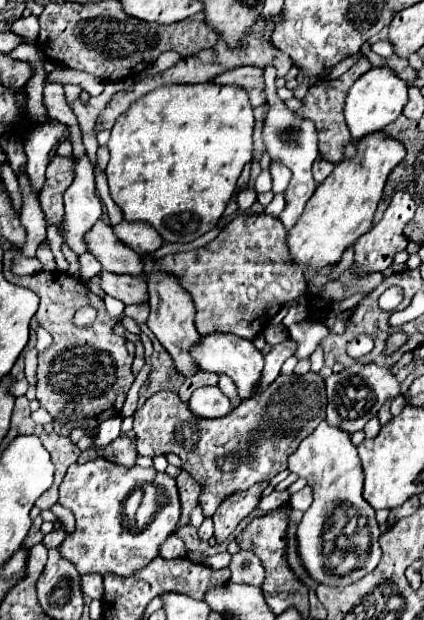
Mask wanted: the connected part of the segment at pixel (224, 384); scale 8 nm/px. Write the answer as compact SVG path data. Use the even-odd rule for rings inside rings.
M221 375L221 377L219 377L219 389L229 397L229 401L231 401L233 409L241 403L241 401L239 401L239 397L237 397L237 387L235 387L235 383L233 383L227 375Z

